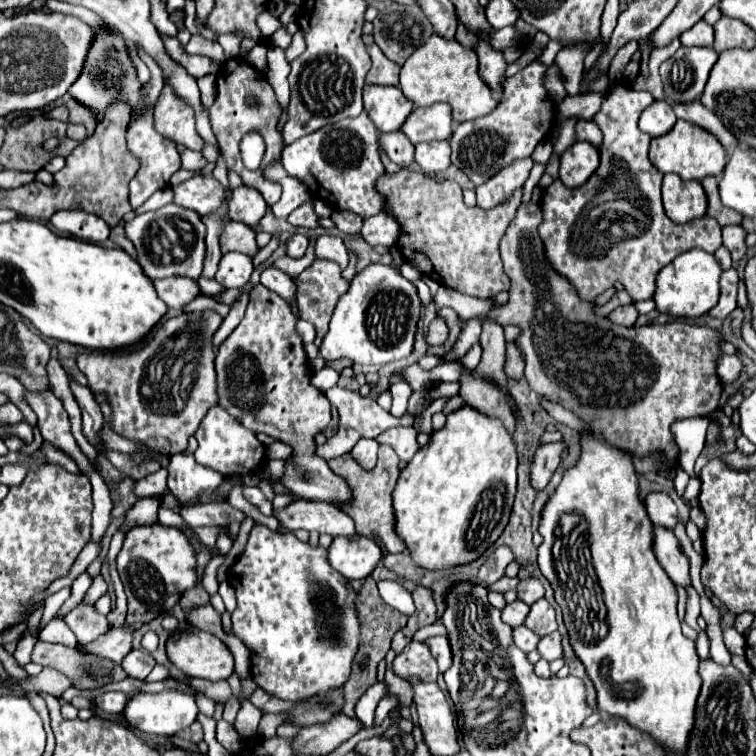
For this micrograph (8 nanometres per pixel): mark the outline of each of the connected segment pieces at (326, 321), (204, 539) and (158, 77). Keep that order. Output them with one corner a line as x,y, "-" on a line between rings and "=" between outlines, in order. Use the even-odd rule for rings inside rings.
316,259
308,269
304,269
294,279
294,283
296,283
296,301
298,301
298,307
300,307
302,319
310,321
316,327
318,337
322,337
328,331
328,325
330,325
332,313
336,309
336,303
348,291
350,281
346,281
342,277
342,269
340,269
338,263
328,261
328,259
=
204,526
204,527
197,527
197,528
190,527
190,528
196,533
196,535
199,537
202,543
212,548
213,556
218,555
218,551
216,551
215,544
216,544
217,538
221,530
224,528
226,535
229,537
232,537
229,533
229,529
227,526
225,527
223,526
211,526
211,527
=
138,45
136,49
138,49
138,57
148,65
148,69
150,69
150,73
152,73
152,81
144,85
142,93
144,93
146,105
154,105
154,103
156,103
156,99
158,99
158,95
160,95
160,91
162,91
162,87
164,87
162,67
160,67
158,63
154,63
154,59
152,59
152,57
148,57
148,53
146,53
140,45

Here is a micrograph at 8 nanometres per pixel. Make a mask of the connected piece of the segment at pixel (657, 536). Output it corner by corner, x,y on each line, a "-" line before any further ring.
654,527
654,553
668,573
668,577
678,587
690,587
690,561
680,551
680,541
672,531
664,531
662,527

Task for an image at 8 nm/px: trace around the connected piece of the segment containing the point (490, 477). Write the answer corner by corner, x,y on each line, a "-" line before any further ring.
462,405
460,409
452,411
448,417
446,417
446,425
438,431
434,431
430,435
430,441
428,445
420,447
418,453
414,455
414,459
402,469
400,473
400,479
398,479
398,485
394,489
394,511
396,511
396,531
398,535
406,541
410,553
412,553
412,559
420,565
420,567
426,567
426,569
450,569
450,567
456,567
456,565
462,565
462,563
470,563
474,559
478,559
504,531
506,523
508,523
508,517
510,517
510,509
512,509
512,503
514,503
514,495
516,495
516,467
518,467
518,453
516,453
516,443
514,443
514,437
512,433
504,427
504,423
496,417
488,417
488,415
482,415
480,411
476,411
474,407
470,405

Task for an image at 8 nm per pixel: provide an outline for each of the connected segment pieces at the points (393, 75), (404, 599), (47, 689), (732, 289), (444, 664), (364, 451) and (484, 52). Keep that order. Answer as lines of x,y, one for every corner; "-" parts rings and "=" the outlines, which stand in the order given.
376,43
368,45
368,53
372,57
372,69
366,75
366,83
372,85
398,85
398,77
400,77
400,65
390,61
=
378,581
378,589
380,589
382,599
388,605
392,605
398,611
402,611
404,615
412,615
414,613
412,595
398,581
=
44,667
36,677
28,677
26,681
12,679
12,683
20,683
26,693
50,693
54,697
60,697
60,693
72,685
68,677
60,675
60,671
52,671
50,667
=
728,269
722,273
720,279
720,301
718,305
710,311
712,317
724,319
736,309
736,287
738,287
738,275
736,269
=
436,635
436,637
428,637
424,641
432,653
432,657
438,661
440,673
444,673
448,669
448,663
452,663
452,651
448,645
448,639
444,635
=
364,439
360,443
356,443
356,447
350,451
350,455
362,465
374,465
376,463
376,451
378,451
378,443
374,439
=
480,41
474,47
478,59
480,59
480,77
488,83
488,87
502,89
502,77
504,77
504,69
506,69
506,61
502,51
496,51
490,43

